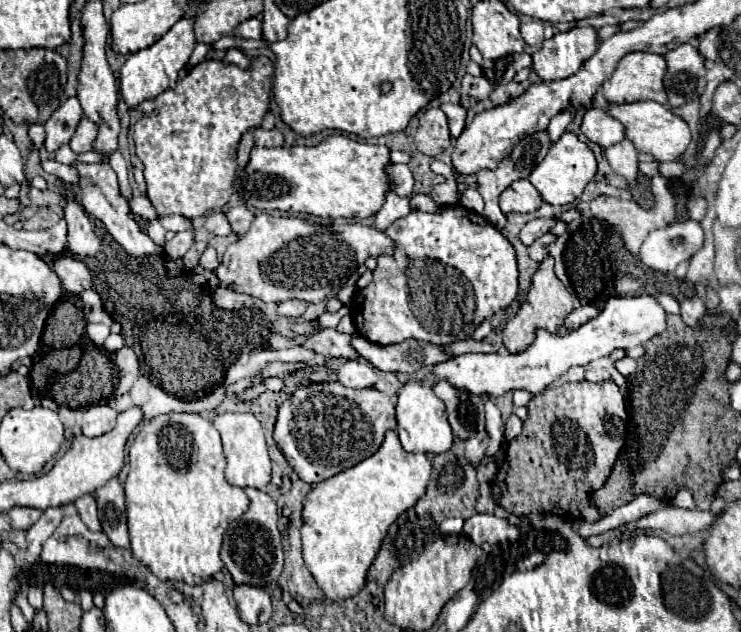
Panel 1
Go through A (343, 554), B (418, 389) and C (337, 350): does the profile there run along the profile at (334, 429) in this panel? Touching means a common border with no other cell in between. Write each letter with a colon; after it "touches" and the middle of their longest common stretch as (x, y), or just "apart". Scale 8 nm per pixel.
A: touches (358, 462)
B: touches (395, 414)
C: apart

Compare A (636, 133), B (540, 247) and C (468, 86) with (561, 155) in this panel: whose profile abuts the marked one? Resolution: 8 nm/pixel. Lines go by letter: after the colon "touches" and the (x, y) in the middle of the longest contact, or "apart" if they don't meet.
A: apart
B: apart
C: apart

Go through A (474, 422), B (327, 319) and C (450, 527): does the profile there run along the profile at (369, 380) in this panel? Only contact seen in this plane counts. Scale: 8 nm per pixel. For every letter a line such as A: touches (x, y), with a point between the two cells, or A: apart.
A: apart
B: apart
C: apart

